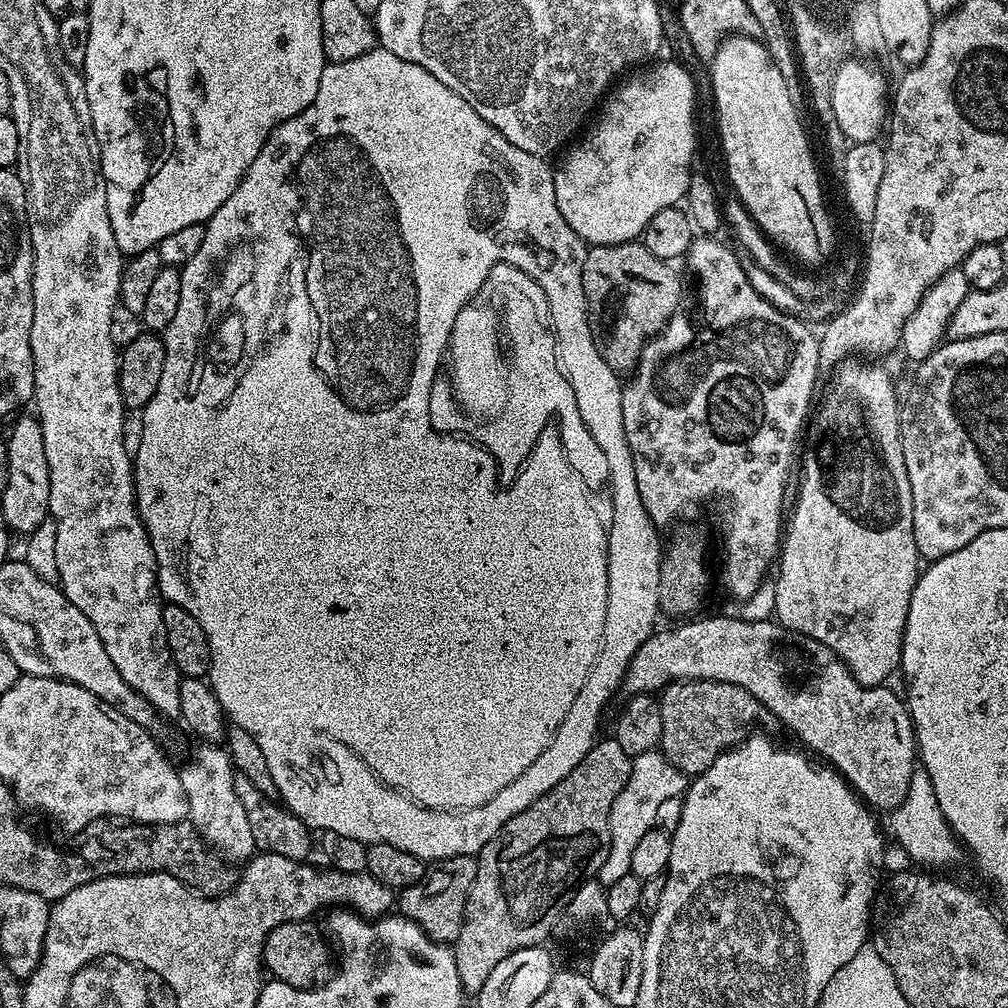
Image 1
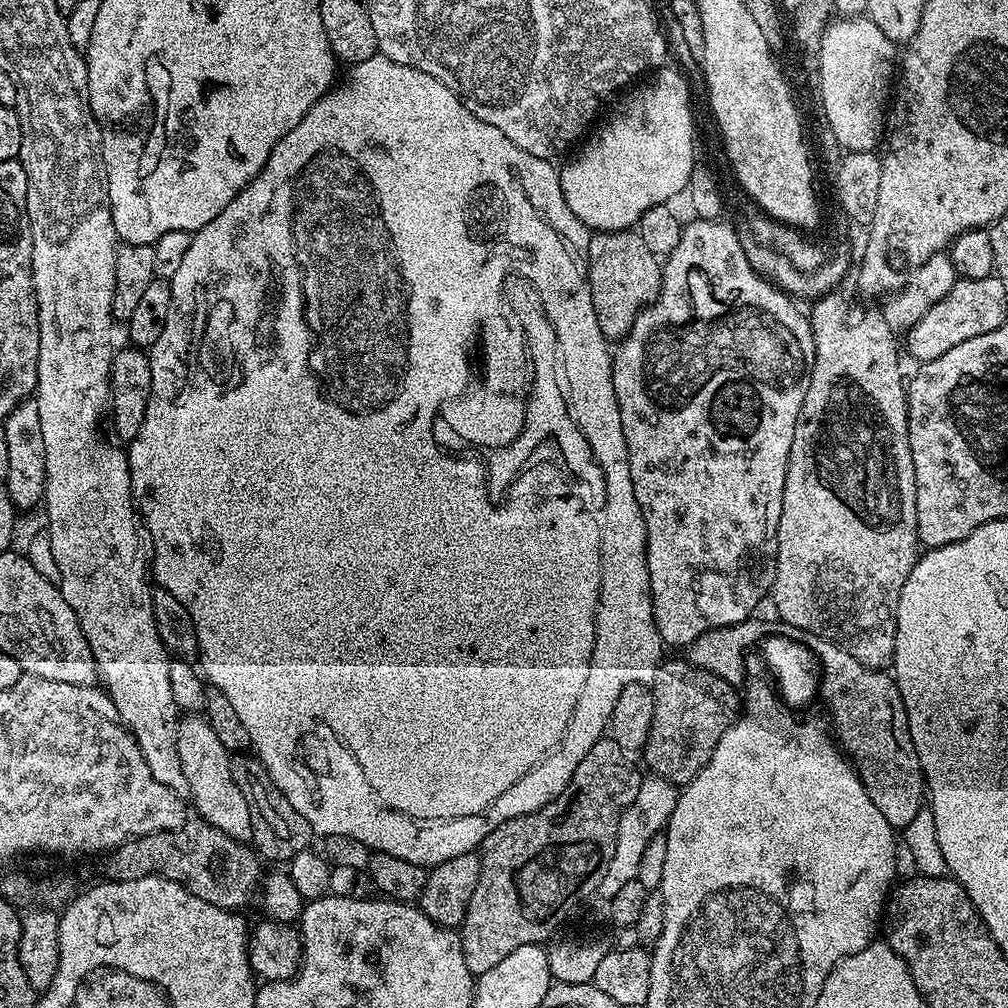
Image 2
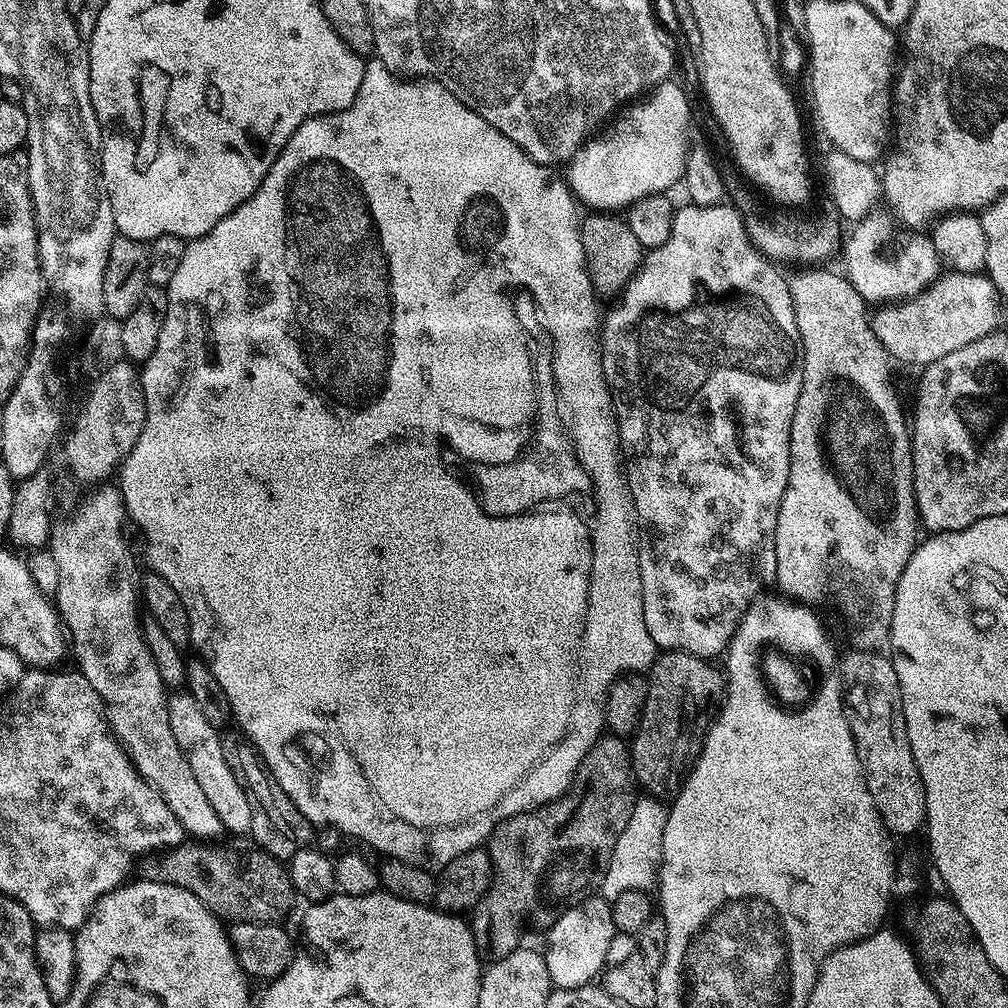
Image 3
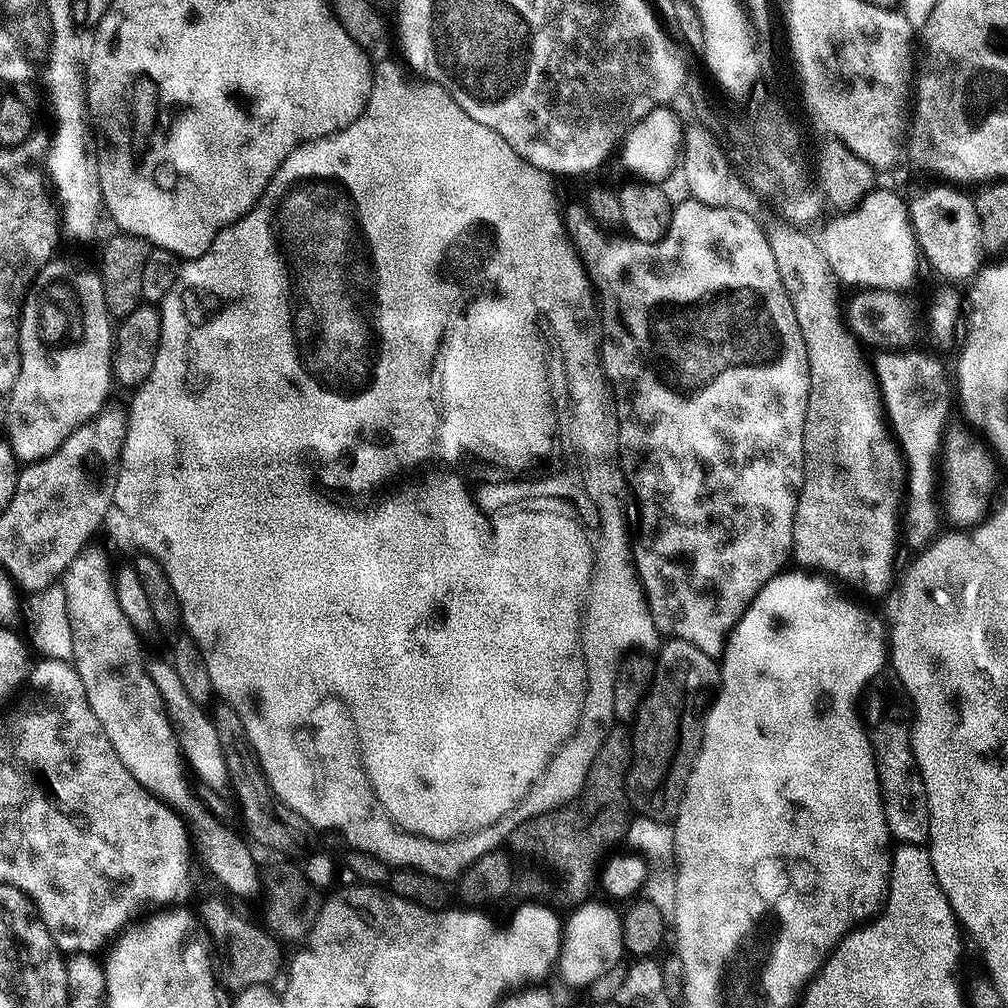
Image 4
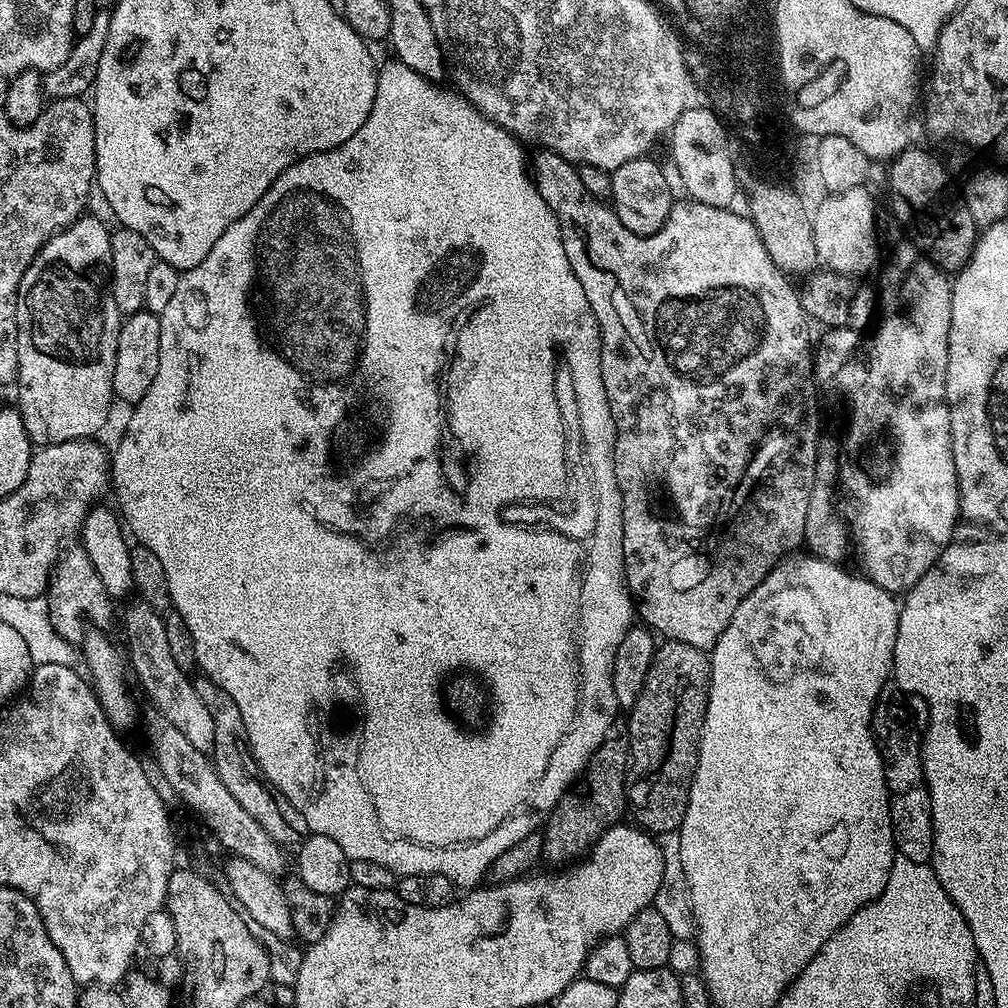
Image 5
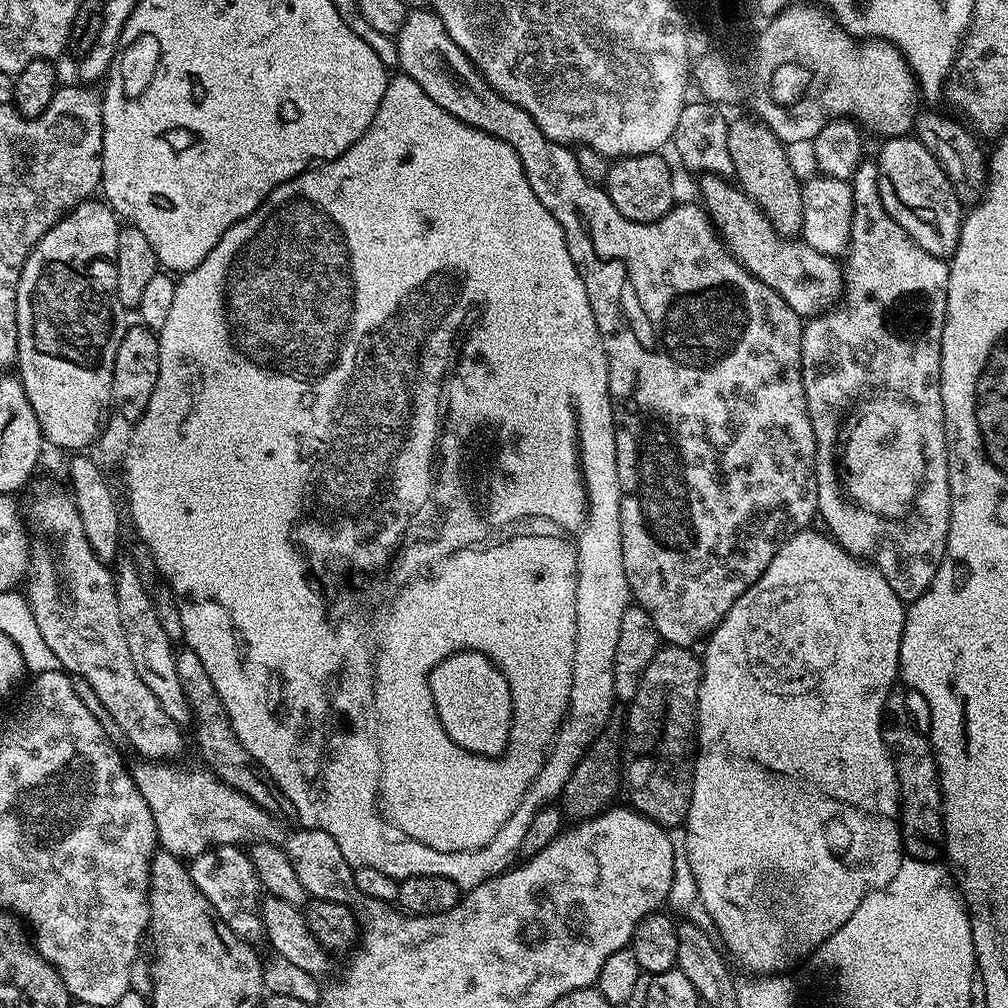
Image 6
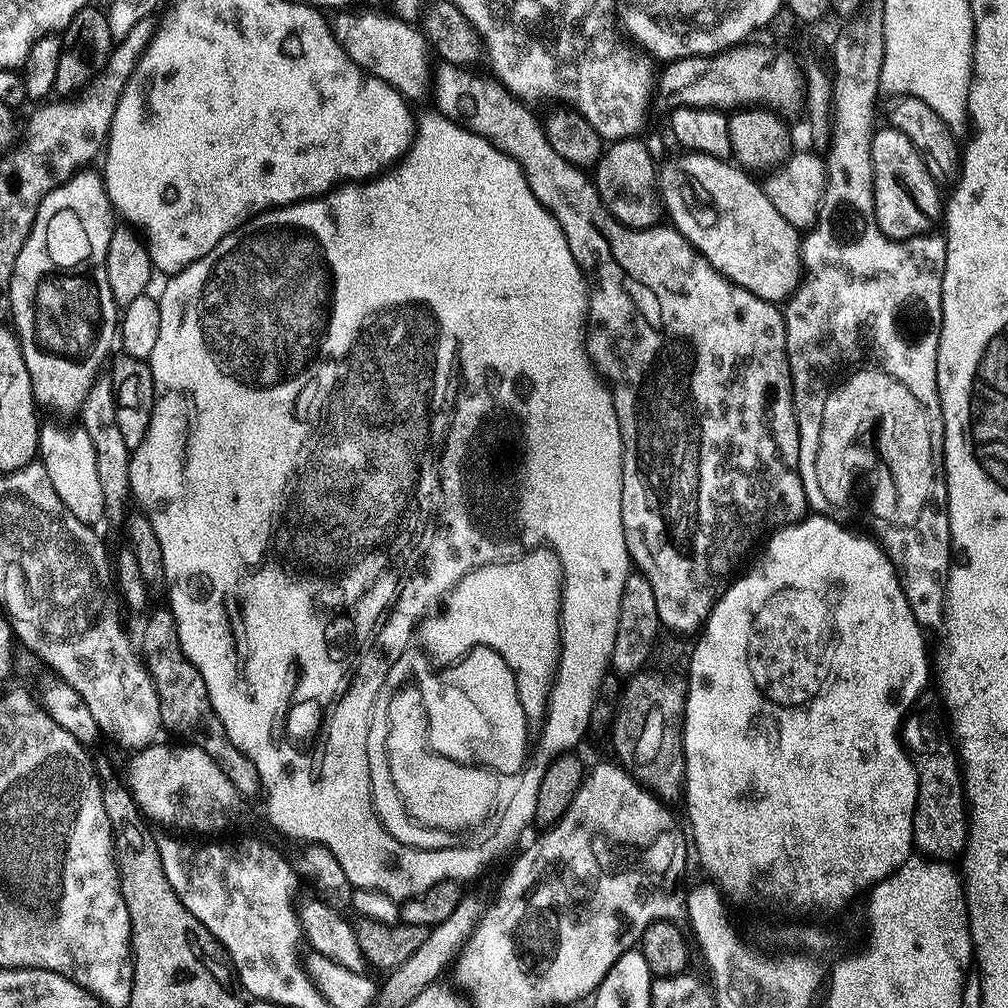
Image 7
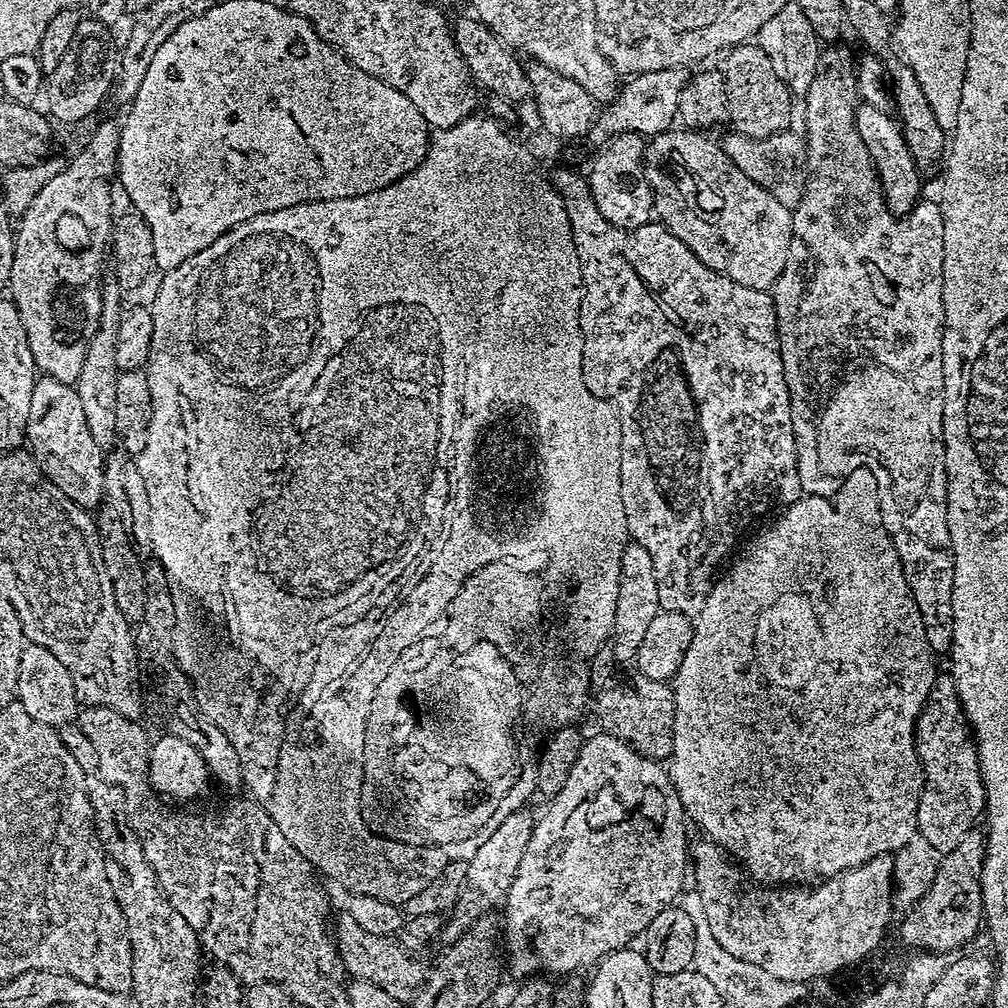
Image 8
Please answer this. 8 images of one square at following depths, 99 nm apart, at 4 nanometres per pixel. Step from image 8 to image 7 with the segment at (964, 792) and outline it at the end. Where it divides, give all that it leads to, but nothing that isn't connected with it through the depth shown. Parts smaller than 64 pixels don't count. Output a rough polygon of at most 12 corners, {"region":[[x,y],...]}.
{"region":[[909,715],[900,739],[918,778],[912,842],[952,862],[968,840],[958,753]]}

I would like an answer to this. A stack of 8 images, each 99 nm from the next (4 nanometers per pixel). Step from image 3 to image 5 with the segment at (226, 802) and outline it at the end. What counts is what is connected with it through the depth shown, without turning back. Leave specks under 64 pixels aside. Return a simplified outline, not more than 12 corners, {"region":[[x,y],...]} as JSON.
{"region":[[136,598],[123,643],[151,707],[211,753],[214,718],[170,654],[164,616]]}

